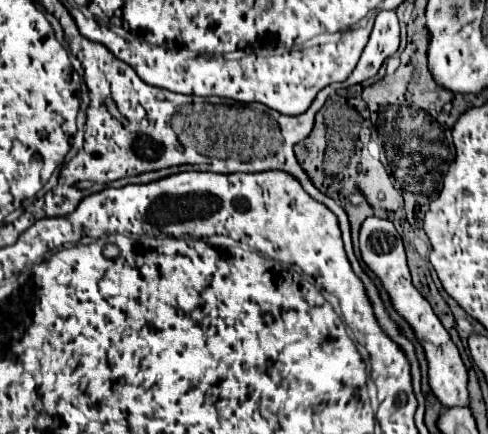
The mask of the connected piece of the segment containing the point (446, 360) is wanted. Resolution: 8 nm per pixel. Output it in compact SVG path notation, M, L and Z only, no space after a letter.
M377 216L367 218L361 224L359 250L361 250L363 264L379 278L381 286L385 288L385 292L391 298L393 308L397 310L397 314L401 318L405 318L409 322L409 326L415 332L415 338L423 346L425 358L429 362L427 376L429 376L429 386L431 386L433 394L441 400L441 404L445 408L449 408L449 406L467 406L469 404L469 398L467 398L467 368L463 366L459 350L453 344L449 332L443 328L443 324L435 316L429 302L411 284L411 274L409 274L407 260L405 260L403 240L397 234L395 226L389 220L383 220L383 218L377 218Z

